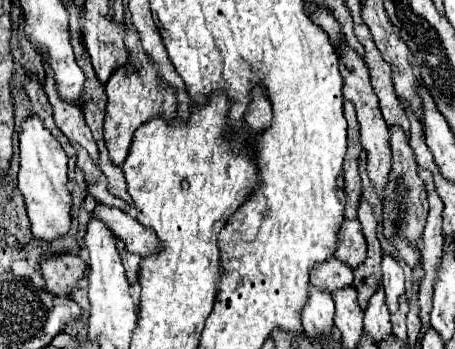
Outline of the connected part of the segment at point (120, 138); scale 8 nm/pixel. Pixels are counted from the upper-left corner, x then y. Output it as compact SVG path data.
M143 56L141 72L129 72L129 62L121 68L115 68L107 86L107 116L105 116L105 142L109 148L109 156L115 164L121 164L127 158L129 144L133 138L133 132L149 120L149 116L161 114L163 118L173 118L177 102L173 100L173 92L169 88L161 88L157 84L157 72L153 72L153 66L149 64L149 58Z

